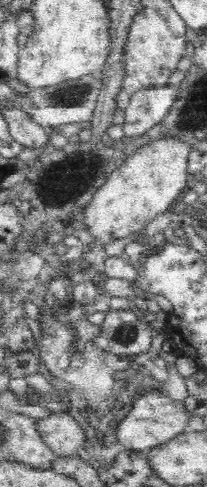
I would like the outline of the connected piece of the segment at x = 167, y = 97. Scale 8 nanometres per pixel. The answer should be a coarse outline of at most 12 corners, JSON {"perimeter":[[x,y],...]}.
{"perimeter":[[178,85],[146,88],[124,109],[124,135],[144,136],[168,114]]}

